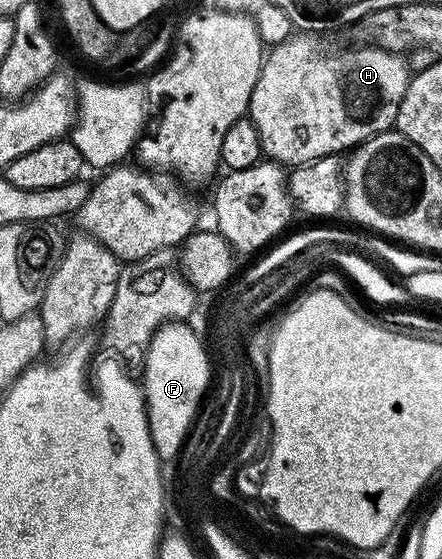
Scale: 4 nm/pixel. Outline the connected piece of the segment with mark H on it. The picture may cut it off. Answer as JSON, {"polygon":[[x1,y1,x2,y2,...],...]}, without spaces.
{"polygon":[[301,31,272,46,262,60,255,91,251,91,247,116,259,131,262,154,285,167,306,165,322,156,321,137,317,133,345,133,349,151,375,135,386,133,396,126,399,103,407,95,411,69,402,54,389,53,376,45,354,43,349,45,350,49,332,53,327,46,321,46,321,39]]}

